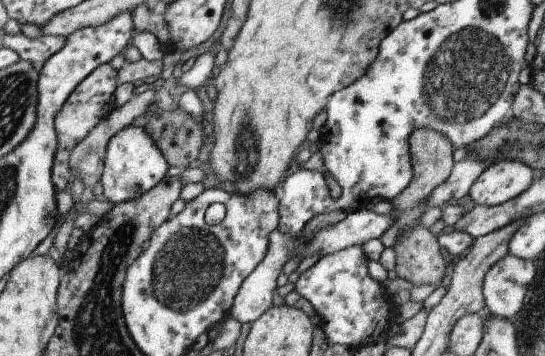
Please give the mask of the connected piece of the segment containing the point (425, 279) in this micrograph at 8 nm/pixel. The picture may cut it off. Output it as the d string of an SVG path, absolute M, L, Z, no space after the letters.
M417 224L409 229L393 246L396 276L414 286L433 284L437 288L444 276L439 249L437 237L428 227Z

